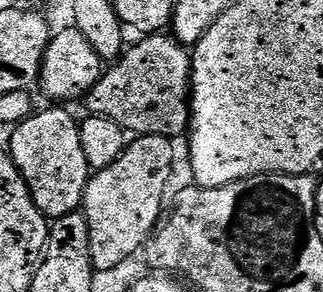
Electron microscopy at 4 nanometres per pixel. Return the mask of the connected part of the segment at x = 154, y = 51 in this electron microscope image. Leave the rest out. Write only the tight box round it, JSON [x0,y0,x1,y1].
[86,34,191,138]

